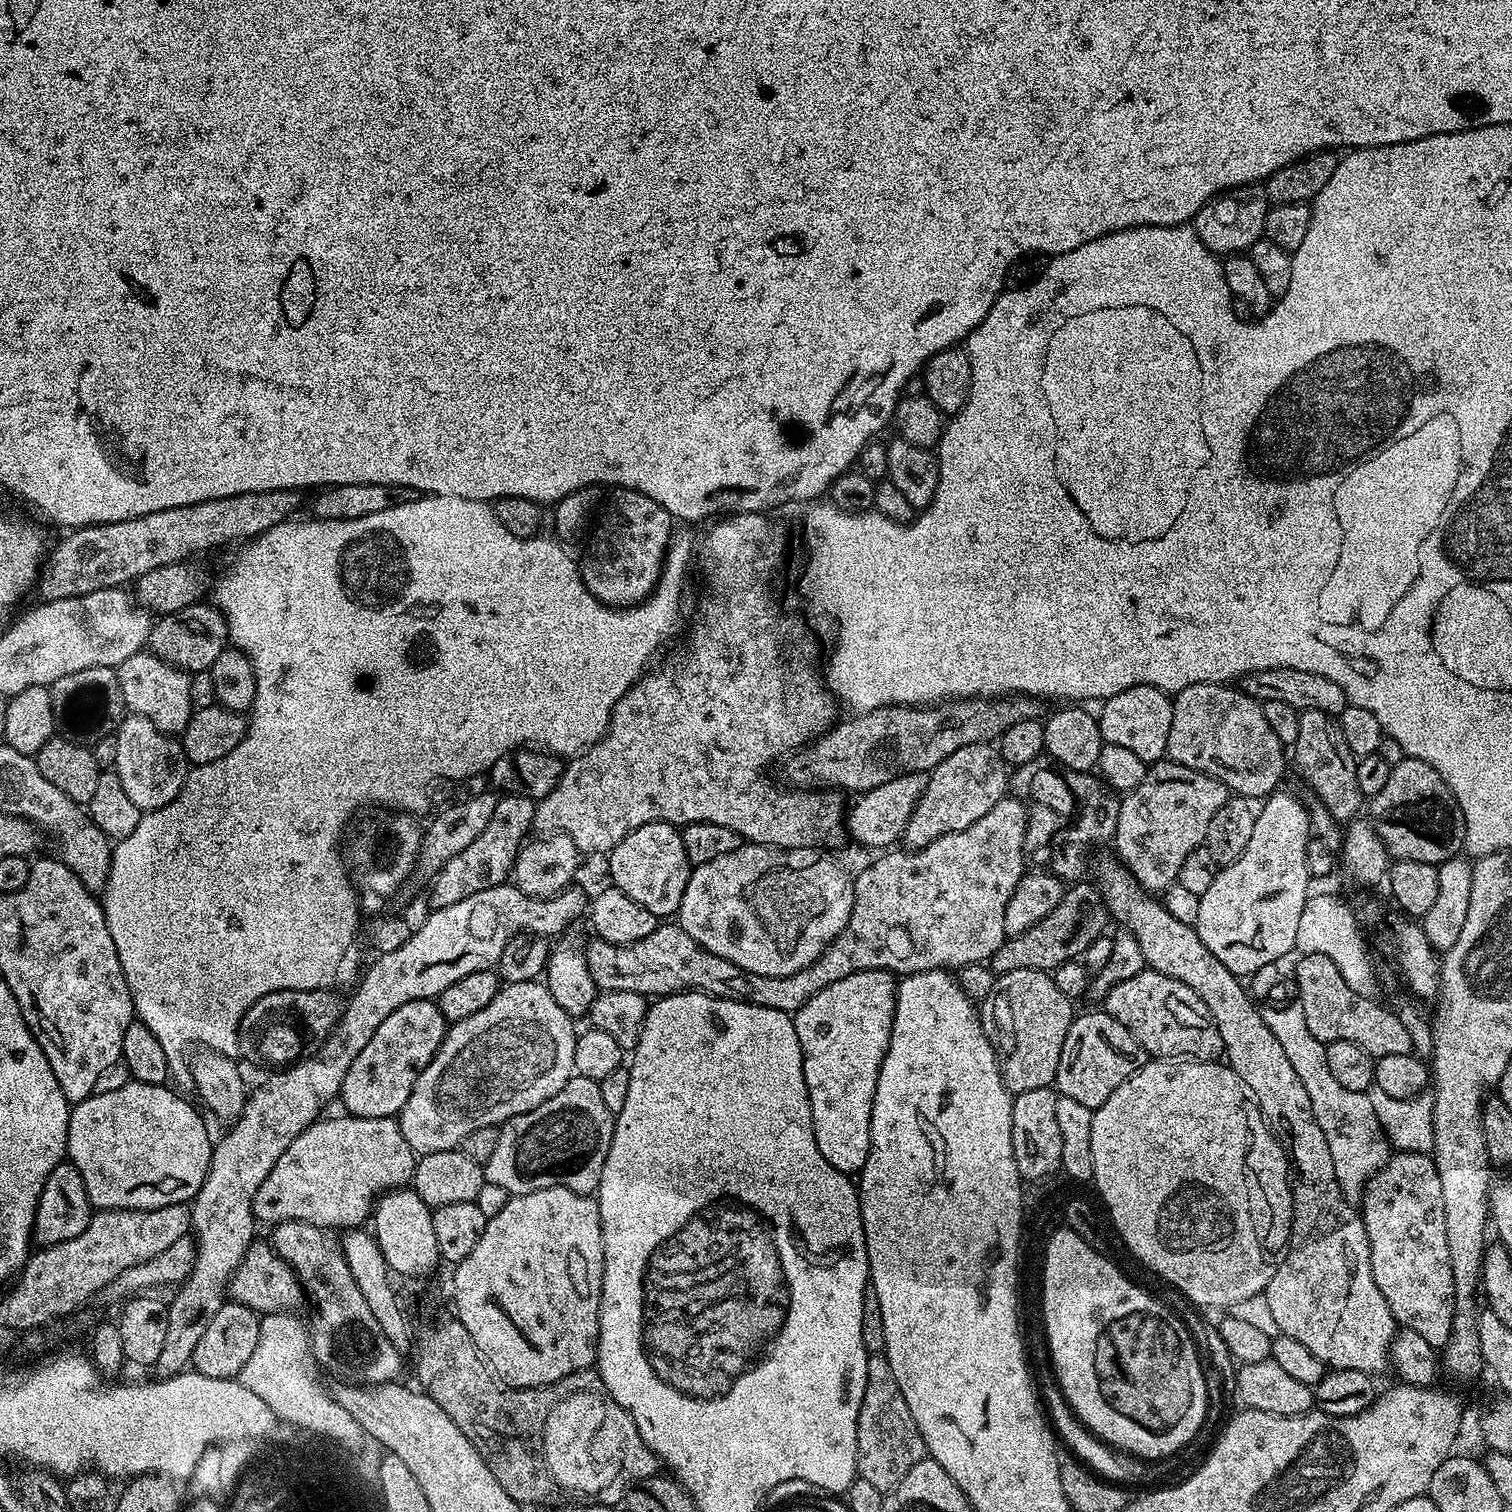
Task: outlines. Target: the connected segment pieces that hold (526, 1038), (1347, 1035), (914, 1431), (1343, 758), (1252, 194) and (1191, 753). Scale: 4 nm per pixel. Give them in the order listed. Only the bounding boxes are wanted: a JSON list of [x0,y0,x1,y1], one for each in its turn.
[[398,980,578,1157],[1294,954,1412,1058],[858,1354,925,1494],[1294,710,1362,822],[1194,183,1270,257],[1167,684,1286,798]]

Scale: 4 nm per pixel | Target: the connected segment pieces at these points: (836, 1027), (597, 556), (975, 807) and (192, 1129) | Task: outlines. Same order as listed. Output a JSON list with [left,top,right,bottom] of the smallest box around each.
[[792,970,898,1174],[578,487,674,608],[903,743,1010,850],[66,1079,214,1212]]

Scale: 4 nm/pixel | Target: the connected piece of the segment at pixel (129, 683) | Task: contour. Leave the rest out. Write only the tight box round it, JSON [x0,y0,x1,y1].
[115,650,193,734]

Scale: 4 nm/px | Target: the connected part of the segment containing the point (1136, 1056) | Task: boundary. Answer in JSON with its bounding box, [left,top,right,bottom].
[1055,1011,1150,1110]

